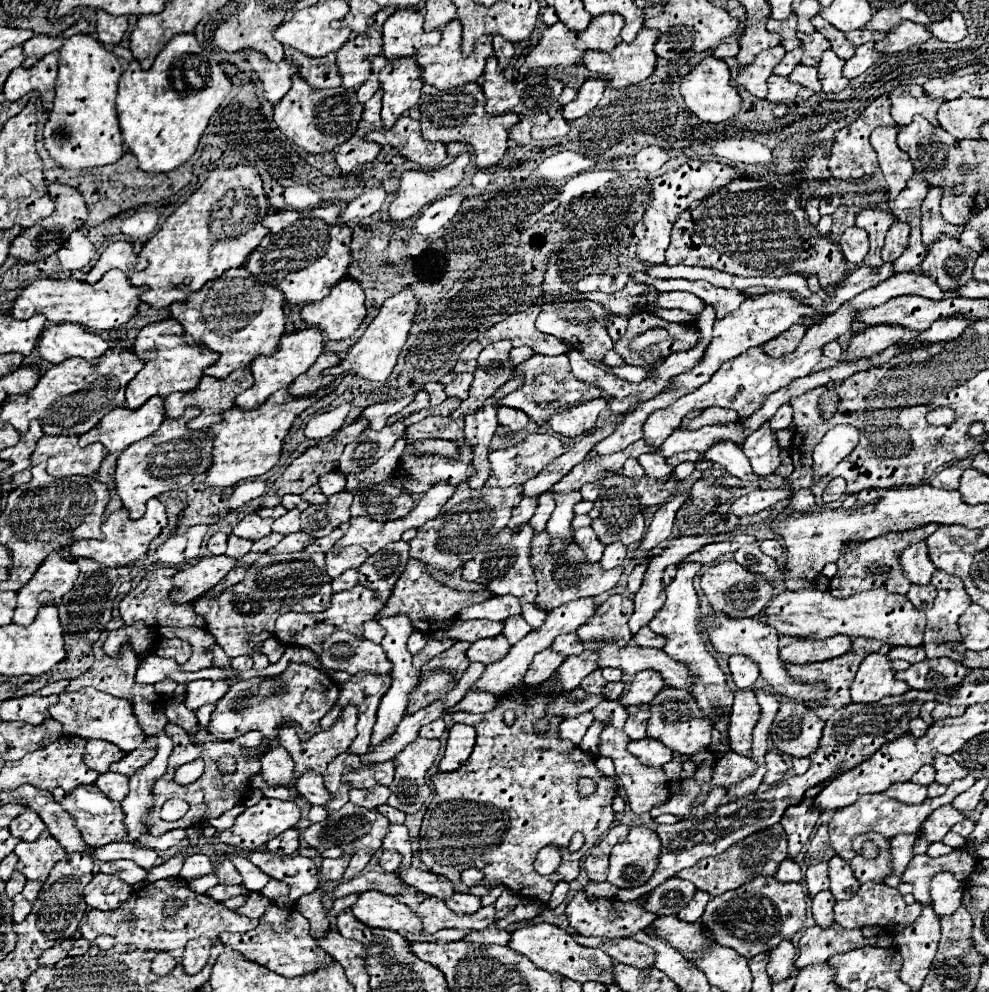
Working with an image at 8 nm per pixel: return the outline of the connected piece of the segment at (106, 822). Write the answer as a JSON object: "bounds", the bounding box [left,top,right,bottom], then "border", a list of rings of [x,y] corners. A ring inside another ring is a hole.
{"bounds":[54,788,126,848],"border":[[[56,788],[54,800],[66,812],[72,814],[84,842],[90,848],[100,848],[100,846],[106,846],[110,842],[122,842],[124,840],[126,828],[124,828],[124,812],[120,806],[114,806],[112,812],[108,812],[108,814],[90,814],[90,812],[80,810],[76,806],[74,798],[68,792],[64,792],[62,788],[60,790]]]}

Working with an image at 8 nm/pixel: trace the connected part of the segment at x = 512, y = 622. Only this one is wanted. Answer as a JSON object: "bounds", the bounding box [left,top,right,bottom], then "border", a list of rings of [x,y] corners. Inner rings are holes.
{"bounds":[504,614,532,644],"border":[[[518,614],[518,616],[510,616],[504,620],[504,636],[510,640],[510,644],[516,644],[518,640],[522,640],[532,628],[528,628],[526,620]]]}

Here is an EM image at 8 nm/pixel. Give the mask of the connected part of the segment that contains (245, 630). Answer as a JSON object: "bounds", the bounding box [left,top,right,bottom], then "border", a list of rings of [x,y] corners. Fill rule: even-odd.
{"bounds":[194,554,332,670],"border":[[[262,554],[246,572],[244,580],[226,588],[220,596],[208,598],[200,596],[194,602],[196,614],[204,616],[206,628],[218,640],[228,656],[250,654],[254,668],[262,670],[270,662],[264,654],[258,654],[254,648],[260,640],[266,640],[274,634],[274,624],[280,614],[286,612],[322,612],[330,606],[332,578],[326,574],[324,554]]]}

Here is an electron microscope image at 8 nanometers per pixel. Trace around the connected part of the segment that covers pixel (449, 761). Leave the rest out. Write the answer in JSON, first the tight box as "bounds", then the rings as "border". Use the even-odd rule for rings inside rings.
{"bounds":[440,724,476,772],"border":[[[454,724],[448,730],[448,734],[450,734],[450,738],[446,744],[446,752],[444,752],[444,758],[440,760],[442,772],[458,770],[472,754],[474,740],[476,740],[476,730],[466,724]]]}

